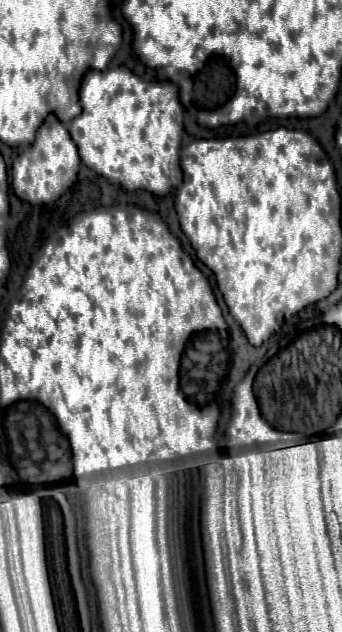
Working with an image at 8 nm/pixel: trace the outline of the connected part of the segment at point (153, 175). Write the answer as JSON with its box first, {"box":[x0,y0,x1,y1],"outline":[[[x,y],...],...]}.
{"box":[67,66,183,197],"outline":[[[124,66],[107,71],[89,71],[79,89],[83,113],[67,129],[79,149],[83,165],[109,183],[129,191],[149,191],[157,197],[171,193],[181,183],[179,145],[183,135],[183,107],[177,85],[145,83]]]}

